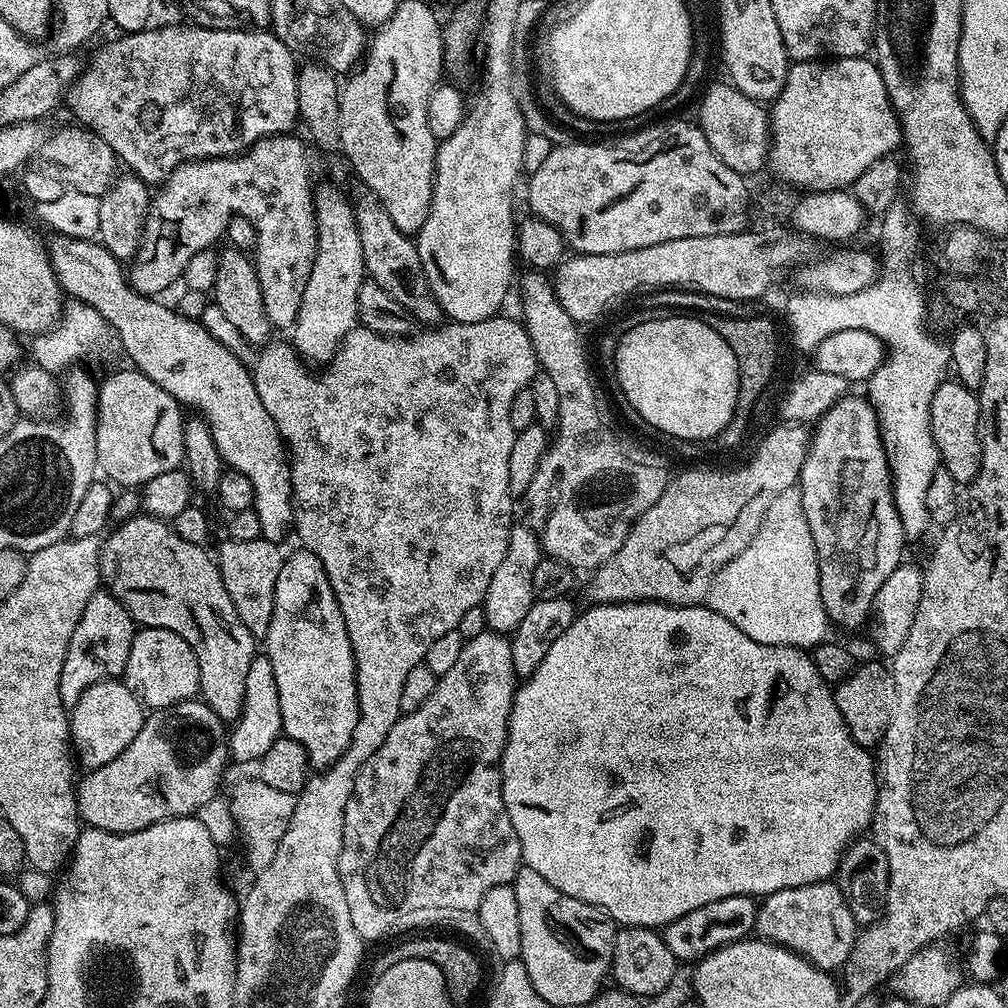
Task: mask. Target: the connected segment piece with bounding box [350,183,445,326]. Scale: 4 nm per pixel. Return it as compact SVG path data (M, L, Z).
M357 183L355 187L350 196L354 201L358 238L362 238L362 258L367 279L378 282L378 286L382 286L382 290L386 290L386 294L390 294L394 302L398 302L408 311L413 321L420 323L421 320L421 325L424 326L439 325L445 315L430 290L430 282L424 273L415 239L394 226L394 218L386 214L386 206L382 206L374 190L362 183Z

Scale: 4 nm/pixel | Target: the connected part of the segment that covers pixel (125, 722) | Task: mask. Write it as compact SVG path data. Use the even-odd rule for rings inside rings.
M119 679L103 680L90 686L84 691L82 698L78 698L78 702L71 705L70 708L70 739L79 763L81 760L86 766L85 769L91 770L101 768L106 762L118 758L118 754L122 754L122 750L126 750L126 746L130 746L130 742L134 742L134 738L138 738L138 730L142 730L145 715L144 705L128 689L128 685Z

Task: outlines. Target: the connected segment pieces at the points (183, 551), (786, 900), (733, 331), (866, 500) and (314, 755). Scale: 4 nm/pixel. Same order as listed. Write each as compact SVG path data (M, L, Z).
M147 514L130 517L113 527L107 536L100 553L103 583L112 584L108 585L112 595L117 596L122 606L126 606L137 625L174 630L178 638L186 638L190 650L194 650L194 658L198 658L199 695L220 720L237 720L246 698L246 674L250 674L250 662L258 654L258 640L250 634L250 630L246 630L246 626L242 626L242 618L238 618L238 610L234 610L234 602L230 602L230 594L226 594L215 559L209 553L207 556L201 545L186 542L186 538L178 535L169 521L157 520Z
M831 879L778 890L763 897L756 910L756 932L771 944L781 944L804 956L813 966L832 974L843 969L858 935L858 925L848 905L845 889Z
M712 314L707 317L707 322L713 330L719 334L734 350L734 358L738 362L738 378L740 389L738 390L738 402L730 422L721 430L718 444L724 448L736 448L744 440L748 432L748 419L752 416L752 407L756 399L764 392L764 387L772 380L776 372L776 328L764 316L742 316Z
M855 394L845 396L825 416L820 417L808 441L806 462L802 462L802 470L800 471L798 481L798 487L802 494L803 513L806 515L807 526L810 527L811 537L814 540L815 554L818 558L819 589L822 595L823 608L826 610L829 621L833 625L838 624L848 630L856 630L863 623L865 625L869 621L873 600L878 590L881 589L882 584L886 582L886 578L903 561L904 556L902 556L902 552L904 550L904 543L907 543L908 540L902 526L901 516L897 512L896 499L892 493L892 470L888 467L888 455L884 449L884 440L880 437L878 413L873 408L871 400L863 395L860 396L855 396Z
M307 550L288 552L284 557L282 570L278 570L278 586L274 586L274 614L270 618L267 636L263 637L262 644L266 647L266 654L270 658L270 666L274 666L274 682L278 682L278 706L282 706L283 735L294 742L298 742L306 750L309 765L313 769L323 770L333 764L350 746L350 738L354 734L354 726L358 726L358 694L356 693L356 667L354 666L354 650L350 646L350 634L346 634L346 622L342 618L342 610L336 601L334 590L330 586L330 578L322 566L322 562L314 553Z

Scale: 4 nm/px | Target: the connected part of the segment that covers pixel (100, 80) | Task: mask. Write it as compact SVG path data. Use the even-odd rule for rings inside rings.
M149 26L142 32L130 32L127 34L117 35L117 40L109 42L105 48L100 48L96 52L96 57L93 58L89 64L79 73L77 79L73 80L71 88L66 93L66 108L73 112L77 116L79 123L83 127L87 128L89 132L98 134L98 138L102 138L102 142L106 142L106 146L110 146L110 150L114 150L117 161L121 165L128 164L127 171L133 176L137 176L138 179L144 181L149 186L159 186L163 184L165 178L167 178L172 172L177 171L185 162L216 162L221 158L235 158L245 152L248 149L253 148L260 140L265 140L267 136L278 136L281 134L288 134L293 131L292 127L297 127L300 119L300 111L298 110L298 90L296 89L296 73L298 71L298 63L294 57L293 49L289 48L284 43L281 37L277 36L275 32L271 30L241 30L239 28L201 28L199 26L188 26L192 28L156 28L157 26Z

